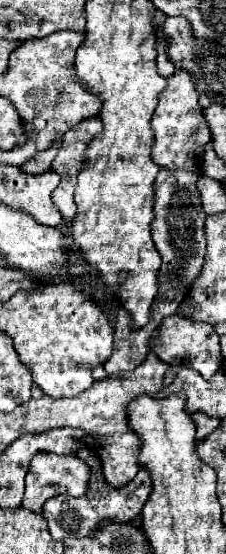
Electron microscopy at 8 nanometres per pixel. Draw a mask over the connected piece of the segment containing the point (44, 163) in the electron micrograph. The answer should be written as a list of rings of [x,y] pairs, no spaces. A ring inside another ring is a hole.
[[[53,146],[53,148],[49,148],[49,150],[41,152],[41,154],[35,154],[29,162],[25,162],[25,164],[21,166],[21,170],[27,172],[27,174],[41,174],[41,172],[51,170],[51,162],[53,162],[53,158],[57,156],[57,148],[59,148],[59,146]]]

